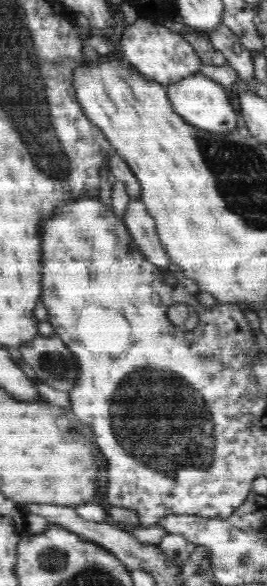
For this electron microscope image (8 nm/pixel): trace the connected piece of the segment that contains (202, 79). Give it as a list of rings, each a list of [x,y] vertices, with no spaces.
[[[195,74],[170,83],[166,88],[173,110],[192,126],[207,129],[210,133],[219,133],[219,135],[233,131],[237,127],[237,113],[229,102],[231,92],[228,92],[227,96],[226,88],[220,83],[205,75]]]

